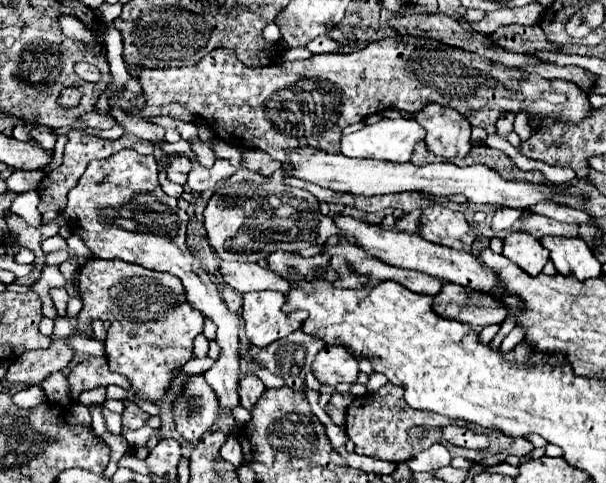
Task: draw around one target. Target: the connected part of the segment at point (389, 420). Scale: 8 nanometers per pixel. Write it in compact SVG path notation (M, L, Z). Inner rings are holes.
M386 383L382 389L374 393L366 393L364 397L356 397L348 409L346 409L346 433L348 437L356 443L356 453L358 455L368 455L376 457L382 461L392 461L392 463L402 463L420 453L420 439L429 437L430 431L437 431L437 436L442 435L442 428L455 422L446 416L442 416L428 411L416 411L404 401L404 389L398 385ZM420 425L427 428L428 433L422 437L408 437L408 427Z

